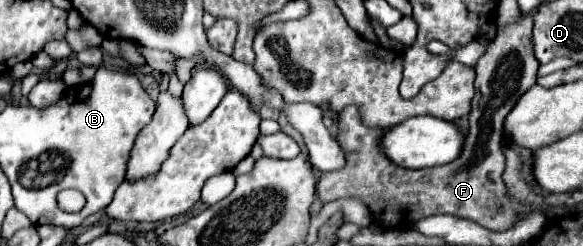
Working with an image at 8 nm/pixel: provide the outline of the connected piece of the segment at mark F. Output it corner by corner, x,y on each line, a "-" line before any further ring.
522,16
500,28
496,36
490,40
486,52
480,56
476,62
476,96
472,102
472,112
470,112
470,128
468,128
468,138
464,142
462,154
452,160
450,164
436,166
436,168
422,168
422,170
406,170
400,168
392,162
388,162
380,150
378,150
378,138
382,136
384,130
380,128
366,128
360,124
360,114
356,106
346,106
338,114
338,144
342,146
342,152
346,156
346,164
340,170
332,172
322,172
316,184
316,196
322,202
332,202
338,198
358,198
366,204
370,210
374,222
382,226
384,230
408,230
412,228
418,220
434,216
434,214
454,214
458,218
472,220
482,226
490,226
490,230
506,230
514,224
514,220
526,212
524,206
514,202
504,188
502,174
504,174
504,152
500,146
500,130
506,114
512,110
516,100
536,84
536,70
538,70
538,60
534,58
534,46
532,46
532,24
534,22
522,22

